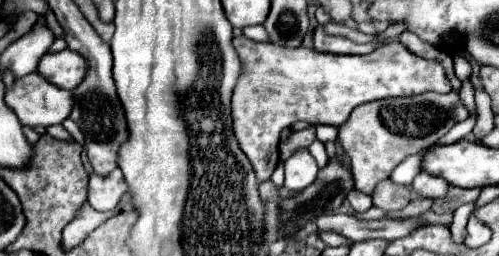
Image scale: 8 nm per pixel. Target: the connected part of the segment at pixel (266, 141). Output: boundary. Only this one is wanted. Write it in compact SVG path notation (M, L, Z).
M246 36L234 38L234 48L244 66L232 96L234 134L260 182L270 180L280 160L280 132L298 120L306 120L314 126L340 126L356 106L366 102L394 96L416 96L430 90L446 94L452 90L444 68L436 60L414 56L400 42L382 44L366 56L324 54L304 46L282 48L270 42L254 42Z

